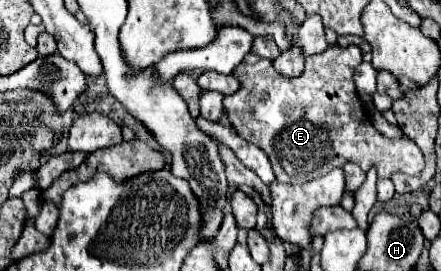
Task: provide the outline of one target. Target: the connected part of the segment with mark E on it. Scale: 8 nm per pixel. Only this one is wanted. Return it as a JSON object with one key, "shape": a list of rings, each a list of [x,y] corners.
{"shape":[[[330,45],[324,53],[308,57],[306,69],[296,79],[282,77],[274,67],[272,61],[262,59],[254,53],[248,53],[244,61],[234,69],[234,77],[240,81],[240,89],[224,99],[226,113],[238,131],[240,137],[246,141],[258,145],[270,159],[272,171],[276,175],[276,181],[280,183],[306,183],[316,177],[326,175],[334,167],[342,167],[346,161],[352,161],[360,165],[360,169],[366,173],[370,167],[376,167],[378,177],[390,177],[392,173],[406,173],[406,175],[420,175],[424,169],[424,157],[410,139],[386,139],[380,135],[372,123],[368,113],[364,111],[364,103],[356,95],[356,87],[352,81],[354,67],[362,63],[362,51],[356,45],[340,47]]]}

